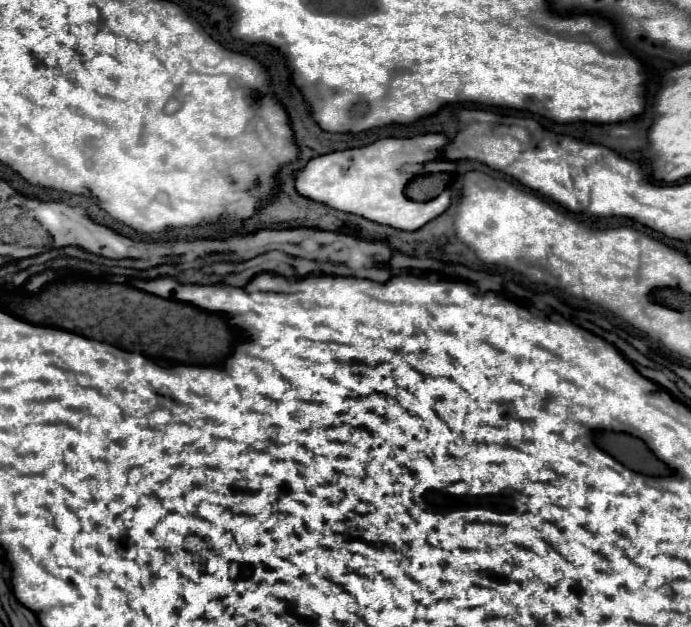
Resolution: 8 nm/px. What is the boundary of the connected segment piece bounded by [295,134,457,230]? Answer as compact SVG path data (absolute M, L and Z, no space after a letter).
M427 134L417 138L383 138L365 148L331 152L313 158L307 168L295 176L295 186L299 194L327 204L335 210L351 212L399 230L419 230L451 206L451 192L443 191L439 198L433 198L429 202L413 202L405 196L405 186L415 178L415 174L405 174L401 172L401 168L405 164L425 164L425 168L429 170L423 170L421 174L455 170L455 162L445 162L443 158L437 158L437 150L441 150L445 142L445 134Z

